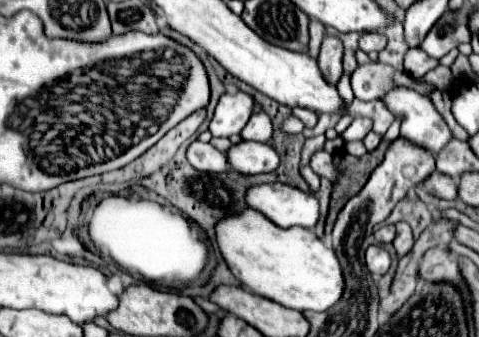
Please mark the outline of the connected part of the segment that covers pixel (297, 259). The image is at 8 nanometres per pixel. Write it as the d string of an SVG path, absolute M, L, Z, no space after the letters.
M243 209L215 223L215 237L221 257L241 285L279 305L297 311L329 309L343 293L343 273L335 251L329 249L311 229L283 229L255 209Z

